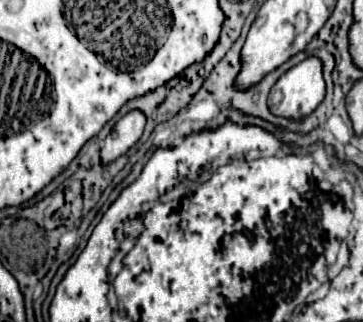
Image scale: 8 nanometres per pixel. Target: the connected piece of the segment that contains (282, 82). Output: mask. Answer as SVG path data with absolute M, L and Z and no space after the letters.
M307 57L285 71L269 93L269 109L275 115L301 119L315 111L325 97L323 63L319 57Z

